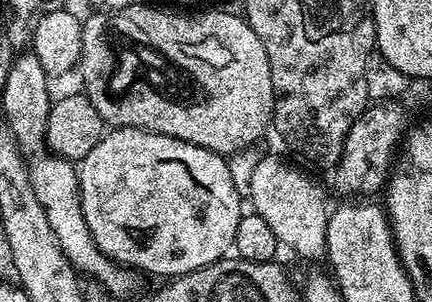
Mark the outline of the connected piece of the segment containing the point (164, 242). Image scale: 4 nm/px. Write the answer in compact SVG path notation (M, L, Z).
M121 126L111 128L104 133L103 139L85 156L77 166L79 172L79 199L85 216L85 224L89 224L89 232L96 241L97 248L101 250L114 263L121 267L144 274L167 274L178 276L188 274L202 266L208 266L228 257L229 251L234 247L237 236L237 224L242 220L245 207L242 206L241 196L233 184L233 176L227 167L227 158L222 154L214 154L211 150L201 148L197 144L189 144L185 140L177 140L173 136L154 134L151 130L142 130L136 126Z

